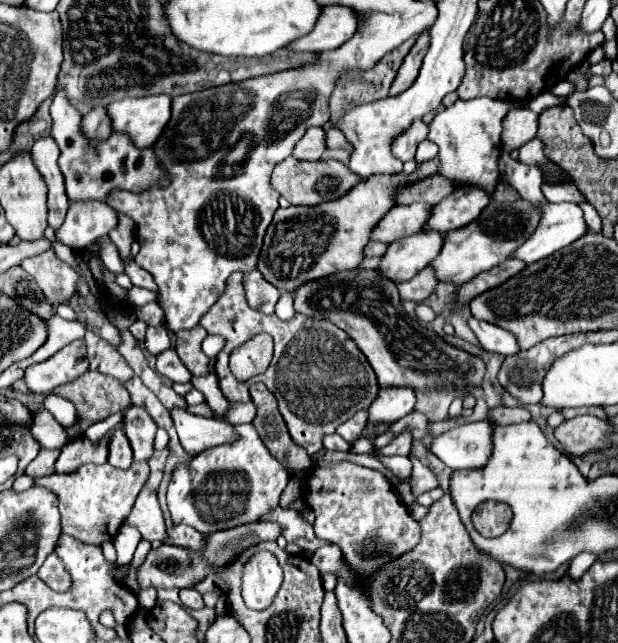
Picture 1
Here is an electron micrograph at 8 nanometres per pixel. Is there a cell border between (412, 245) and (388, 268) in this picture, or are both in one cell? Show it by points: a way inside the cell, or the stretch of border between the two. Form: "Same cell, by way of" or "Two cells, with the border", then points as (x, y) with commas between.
Same cell, by way of (400, 257)

